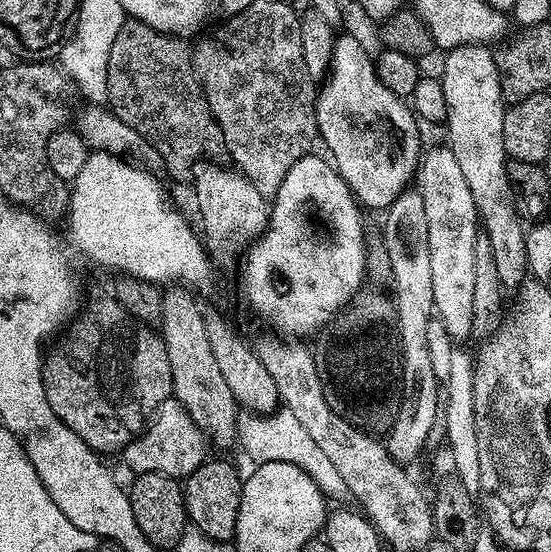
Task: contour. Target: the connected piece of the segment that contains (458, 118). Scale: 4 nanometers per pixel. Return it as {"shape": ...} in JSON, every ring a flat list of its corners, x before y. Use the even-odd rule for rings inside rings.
{"shape":[[465,47,455,50,454,55,448,55,444,61,444,74,439,74,442,91,446,91,446,107,448,119,446,130,448,138,446,144,454,151,454,159,458,159,462,176,470,186,470,195,474,195,474,207,479,224,482,226,483,236,490,241,490,250,494,255,495,270,504,291,516,291,524,284,528,273,526,259,526,225,516,209,514,191,510,187,506,154,502,143,502,123,504,122,505,102,500,95,500,80,495,56,480,57,481,50,476,47]]}

